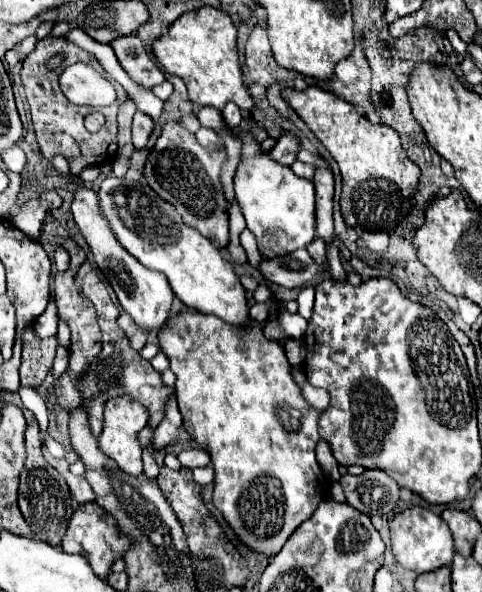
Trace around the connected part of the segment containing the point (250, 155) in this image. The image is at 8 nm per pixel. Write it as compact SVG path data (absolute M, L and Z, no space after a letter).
M250 135L242 137L242 155L234 177L234 191L246 217L246 227L254 233L258 251L264 257L280 257L296 249L306 249L316 239L314 183L296 177L290 167L272 161Z

